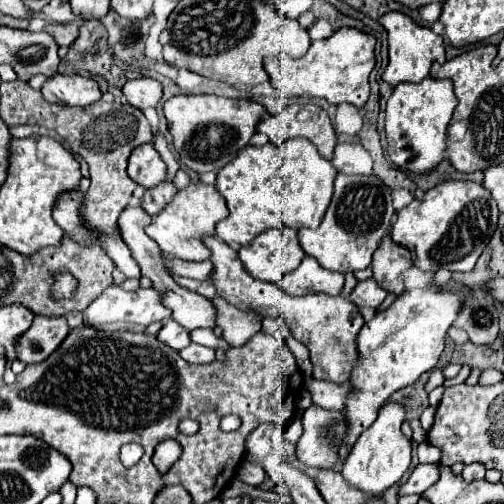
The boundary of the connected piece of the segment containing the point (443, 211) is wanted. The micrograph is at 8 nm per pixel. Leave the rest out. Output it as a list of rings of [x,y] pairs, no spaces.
[[[443,181],[441,185],[425,191],[423,199],[413,199],[407,207],[403,207],[397,213],[397,221],[393,223],[391,229],[391,239],[397,245],[409,249],[413,265],[423,271],[435,273],[441,267],[449,271],[471,271],[497,227],[497,217],[499,217],[497,203],[483,185],[477,185],[473,181]]]

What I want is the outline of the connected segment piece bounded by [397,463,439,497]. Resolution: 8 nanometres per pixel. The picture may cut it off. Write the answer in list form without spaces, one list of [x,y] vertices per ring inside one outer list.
[[[417,465],[415,471],[411,473],[411,477],[399,487],[399,497],[403,495],[421,495],[425,489],[429,489],[431,485],[435,485],[435,481],[439,479],[439,469],[437,465]]]

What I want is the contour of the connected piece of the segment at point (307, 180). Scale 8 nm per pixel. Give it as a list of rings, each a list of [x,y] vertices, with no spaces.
[[[297,137],[291,141],[285,141],[281,147],[275,147],[271,143],[263,147],[253,147],[247,145],[243,147],[219,173],[215,181],[215,189],[219,195],[225,199],[229,217],[217,225],[217,237],[223,239],[225,243],[239,243],[247,245],[251,239],[255,239],[259,233],[271,227],[289,227],[289,225],[305,225],[309,229],[315,229],[321,219],[325,209],[329,207],[331,195],[333,195],[333,181],[335,181],[337,169],[319,155],[315,145],[311,141]]]

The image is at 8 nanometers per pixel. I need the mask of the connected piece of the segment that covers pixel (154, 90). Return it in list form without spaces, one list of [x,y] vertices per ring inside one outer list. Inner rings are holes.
[[[139,77],[123,85],[123,95],[127,97],[129,105],[133,105],[135,109],[147,109],[155,107],[163,93],[161,93],[161,83],[157,79]]]

